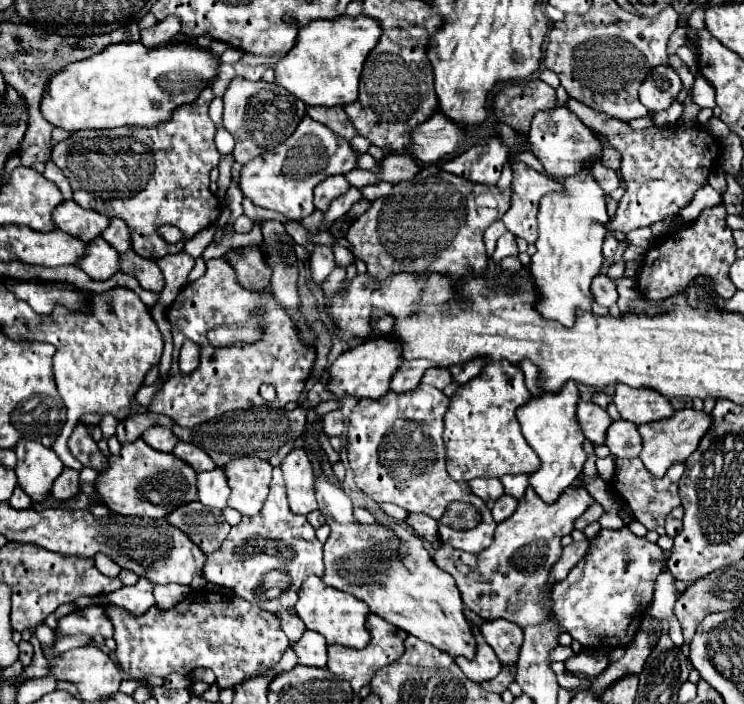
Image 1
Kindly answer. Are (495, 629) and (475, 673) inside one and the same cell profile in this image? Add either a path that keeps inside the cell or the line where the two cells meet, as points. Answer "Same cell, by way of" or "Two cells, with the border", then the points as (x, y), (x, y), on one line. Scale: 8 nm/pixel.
Two cells, with the border (480, 627), (484, 640), (487, 641), (487, 643), (493, 648), (493, 651), (497, 653), (497, 655), (499, 656), (499, 661), (502, 663), (502, 666)

